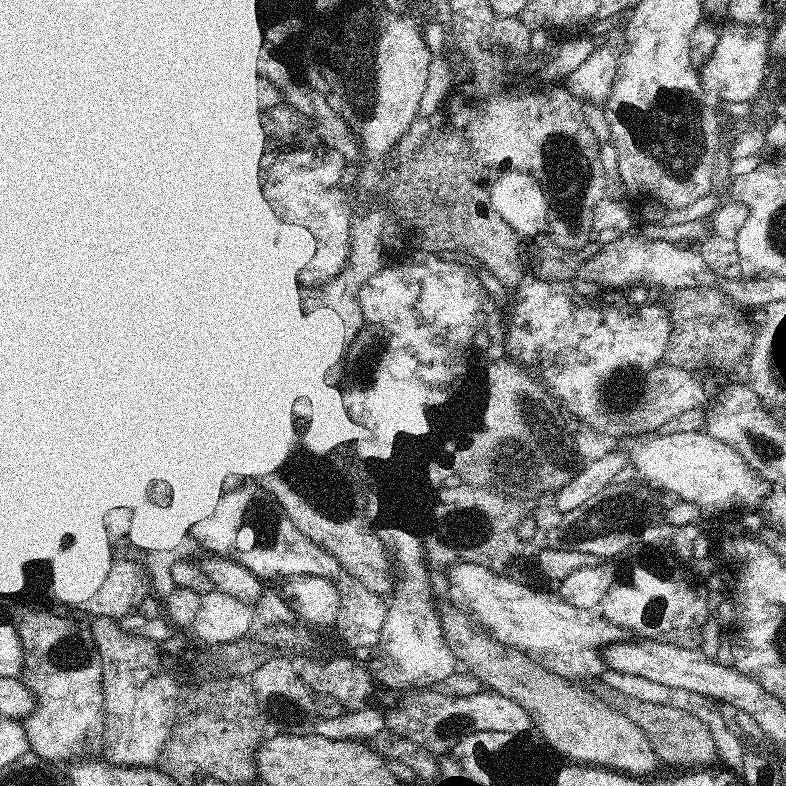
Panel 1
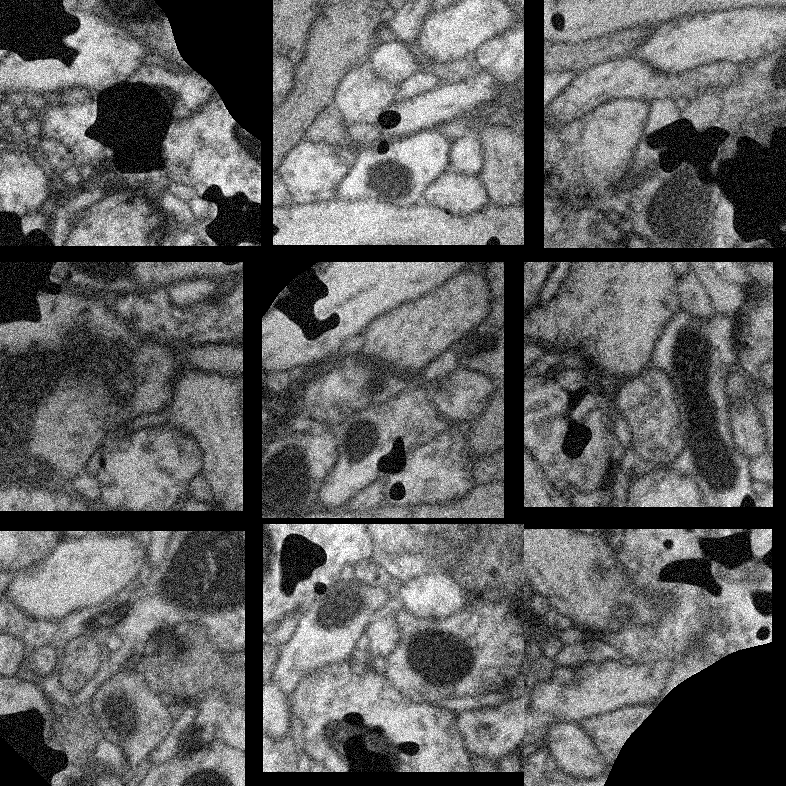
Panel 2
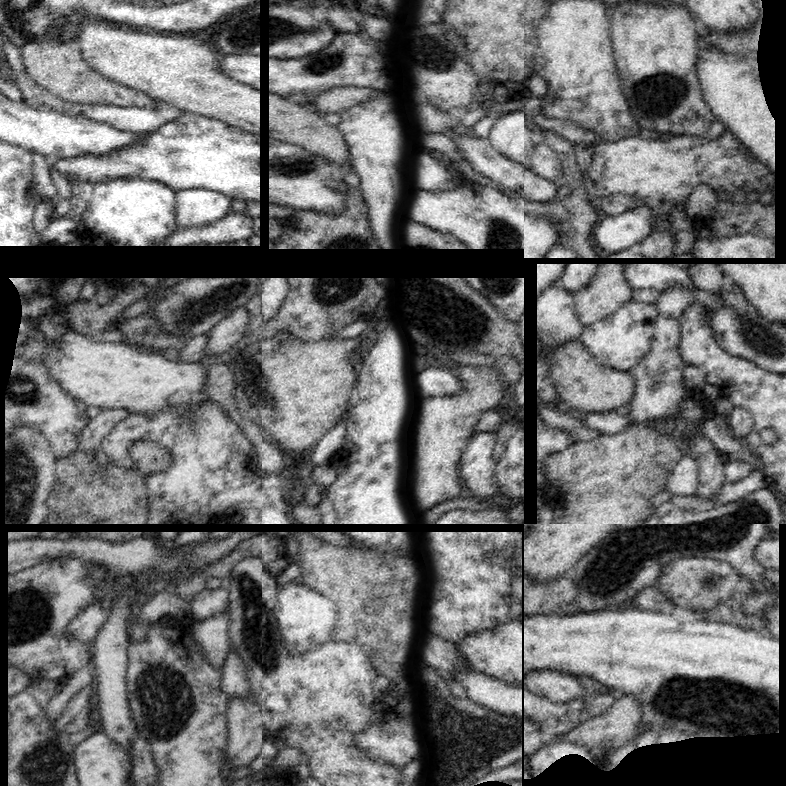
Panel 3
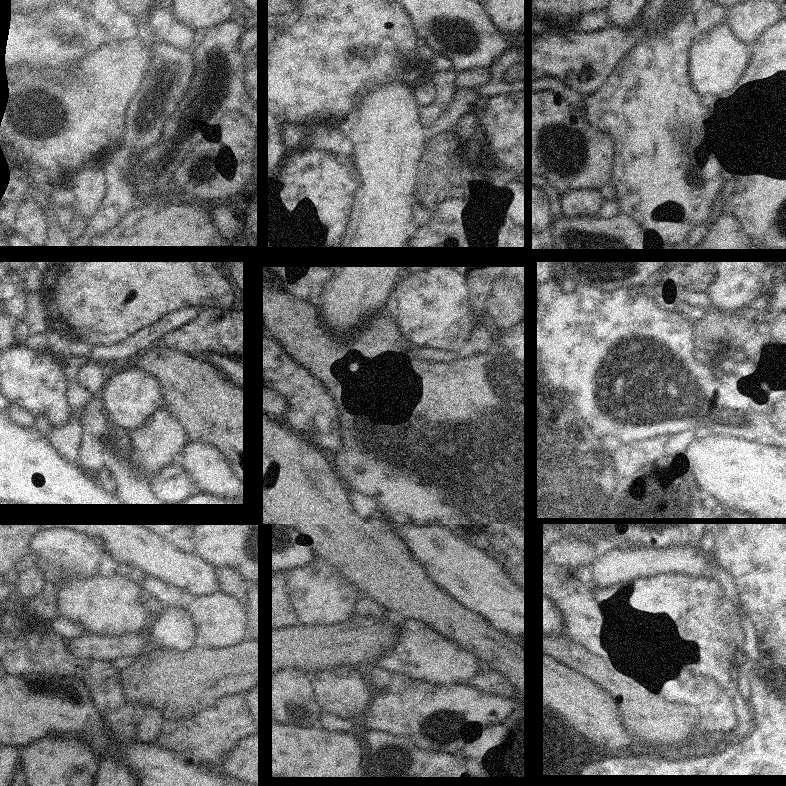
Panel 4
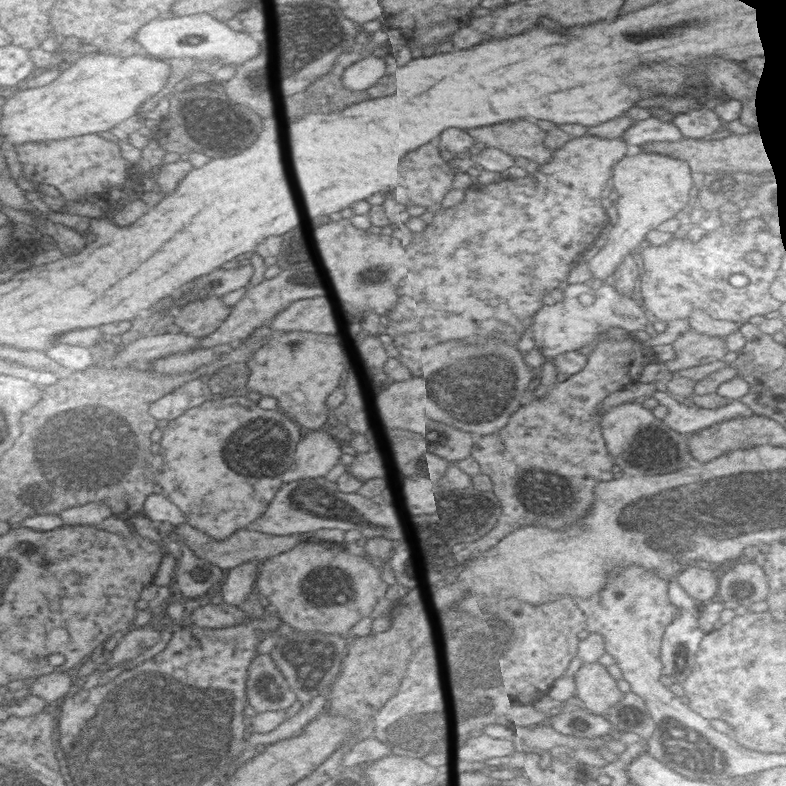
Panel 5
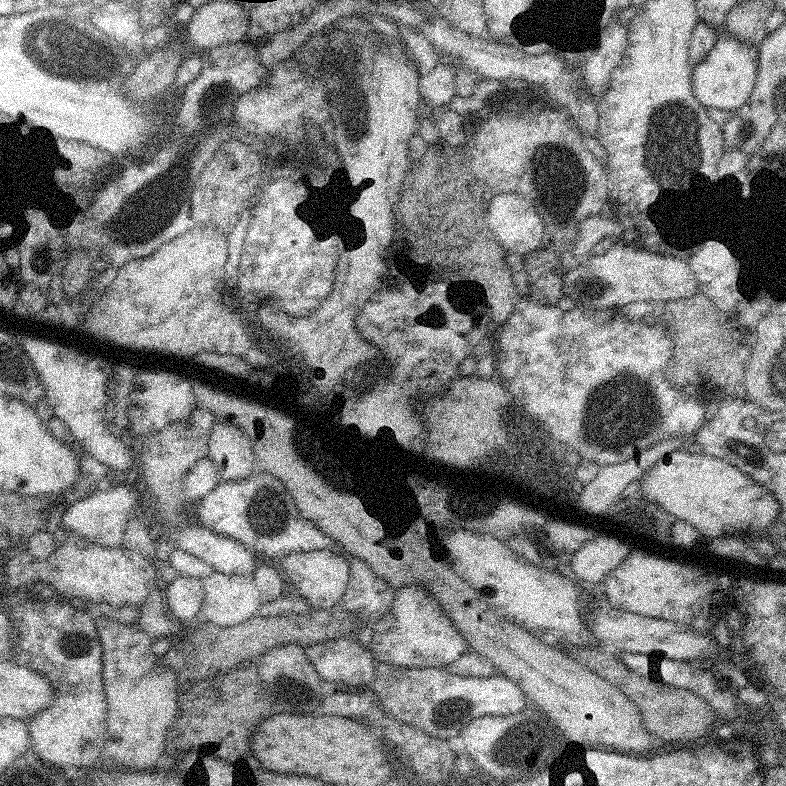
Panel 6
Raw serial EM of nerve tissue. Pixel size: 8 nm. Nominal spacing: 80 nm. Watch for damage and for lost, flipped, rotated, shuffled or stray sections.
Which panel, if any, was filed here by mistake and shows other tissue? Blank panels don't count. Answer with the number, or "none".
5

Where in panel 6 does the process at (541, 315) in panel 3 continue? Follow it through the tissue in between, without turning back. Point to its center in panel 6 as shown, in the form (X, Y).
(232, 452)

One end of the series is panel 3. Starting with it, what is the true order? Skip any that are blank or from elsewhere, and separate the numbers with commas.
3, 1, 6, 2, 4

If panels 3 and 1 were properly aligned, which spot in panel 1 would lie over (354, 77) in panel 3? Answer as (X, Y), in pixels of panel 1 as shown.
(439, 703)

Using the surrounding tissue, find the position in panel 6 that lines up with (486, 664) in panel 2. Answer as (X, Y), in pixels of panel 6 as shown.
(526, 138)

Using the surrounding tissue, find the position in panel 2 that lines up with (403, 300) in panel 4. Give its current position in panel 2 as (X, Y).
(174, 455)

